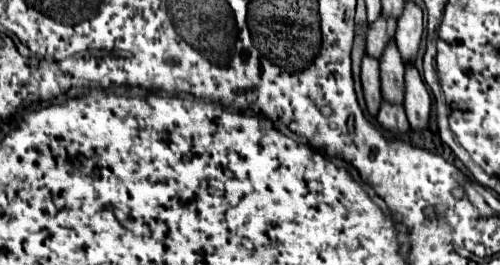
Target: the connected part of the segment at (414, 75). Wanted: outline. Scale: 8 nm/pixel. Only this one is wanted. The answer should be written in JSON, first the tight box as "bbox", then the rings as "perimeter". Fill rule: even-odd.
{"bbox":[404,65,432,131],"perimeter":[[[406,65],[406,99],[404,109],[410,121],[412,131],[422,131],[428,127],[430,121],[430,107],[432,99],[430,93],[414,65]]]}

